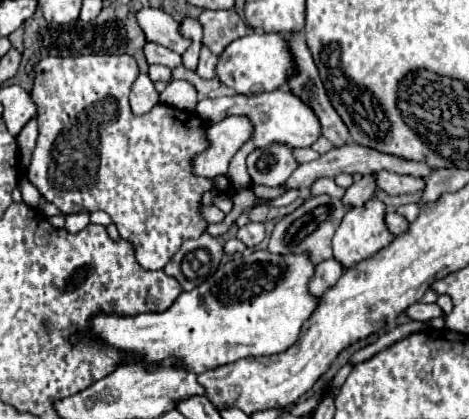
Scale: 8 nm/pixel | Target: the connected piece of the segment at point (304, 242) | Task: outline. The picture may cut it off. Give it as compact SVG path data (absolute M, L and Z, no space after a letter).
M319 195L319 197L307 199L297 211L293 211L291 215L285 215L275 225L275 229L271 233L271 241L269 241L269 251L281 253L281 255L309 251L309 257L313 263L321 263L325 259L331 259L333 257L331 239L333 239L333 233L341 225L341 219L347 211L349 211L349 207L345 207L341 203L341 199L335 199L329 195Z

